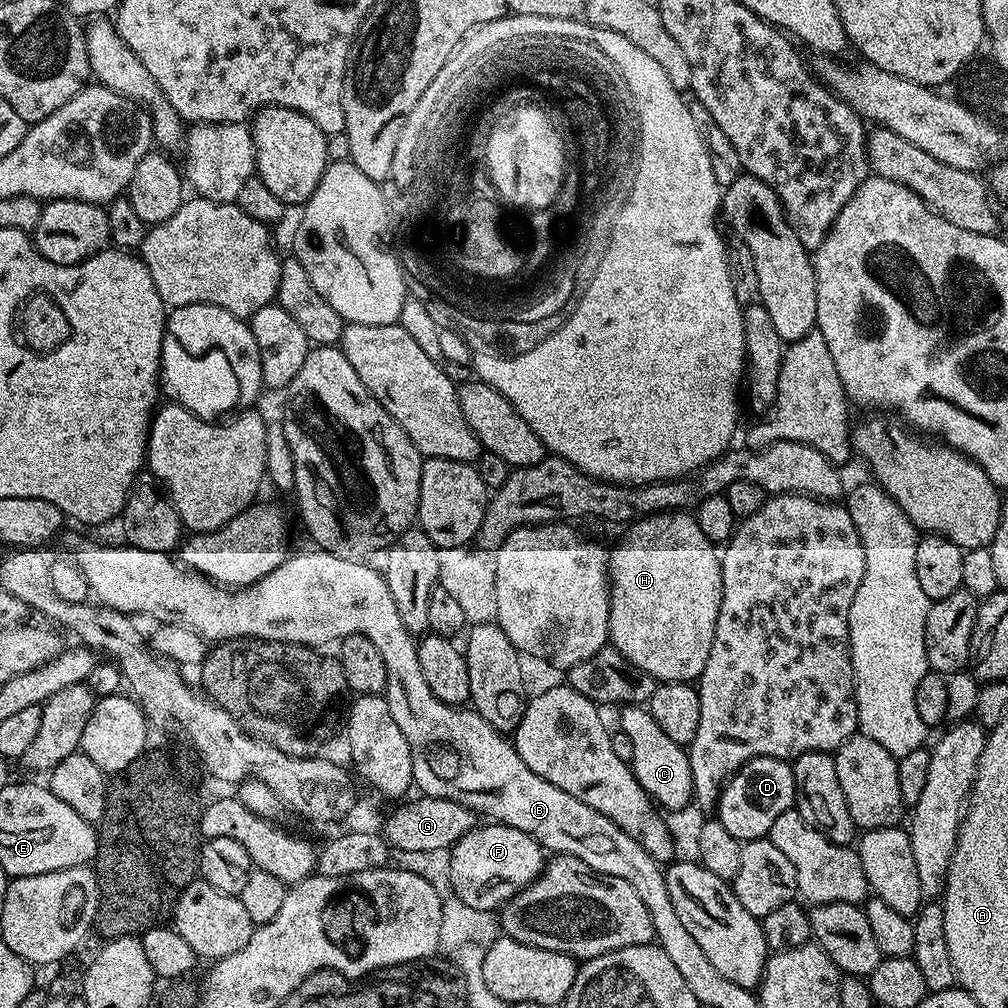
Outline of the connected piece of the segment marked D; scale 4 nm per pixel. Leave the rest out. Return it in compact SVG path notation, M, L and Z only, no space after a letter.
M759 756L743 764L743 766L731 776L723 790L720 791L720 799L715 805L714 811L716 811L715 815L722 822L722 826L726 826L726 830L730 830L730 834L734 834L734 838L738 838L743 842L745 840L765 839L765 837L769 835L774 822L776 822L782 814L792 810L795 803L796 783L794 782L791 763L786 760L779 760L773 756Z

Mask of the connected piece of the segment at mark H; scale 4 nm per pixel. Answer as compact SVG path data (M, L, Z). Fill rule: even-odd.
M687 511L659 512L641 520L634 520L627 525L625 532L628 533L617 542L616 549L614 547L611 549L608 558L608 579L612 593L612 609L610 610L610 622L608 623L608 639L611 647L617 648L634 667L650 674L657 682L686 684L699 681L702 670L706 666L706 658L710 658L710 646L714 642L718 610L722 606L721 553L718 551L717 545L712 544L710 538L706 538L706 534L702 534L702 526L698 526L695 515L689 514Z

